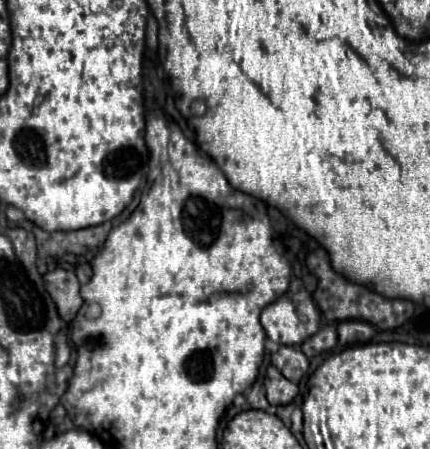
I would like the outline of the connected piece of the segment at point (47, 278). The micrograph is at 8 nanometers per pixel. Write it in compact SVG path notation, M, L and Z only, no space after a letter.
M55 269L43 275L43 281L51 299L55 299L57 303L59 315L65 321L71 321L77 315L79 307L83 305L83 299L79 295L79 281L75 273L65 271L65 269Z

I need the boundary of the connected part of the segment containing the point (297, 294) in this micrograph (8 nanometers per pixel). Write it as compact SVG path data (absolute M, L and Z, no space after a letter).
M299 279L291 283L291 289L267 305L261 313L261 325L267 337L281 345L301 345L307 337L319 329L321 315Z

